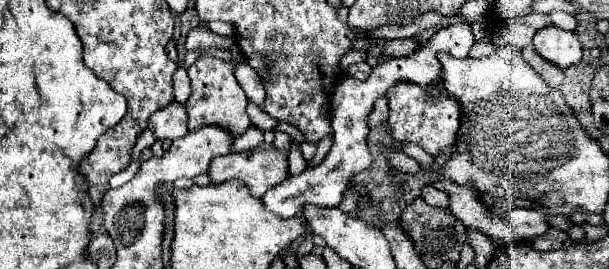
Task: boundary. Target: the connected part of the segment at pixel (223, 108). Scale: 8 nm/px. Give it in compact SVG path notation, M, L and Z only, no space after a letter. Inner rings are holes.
M202 55L190 69L188 69L192 93L184 103L188 111L188 131L196 131L206 125L218 125L228 129L234 137L242 135L250 127L250 119L246 117L246 95L234 77L234 63L224 63L216 57Z

